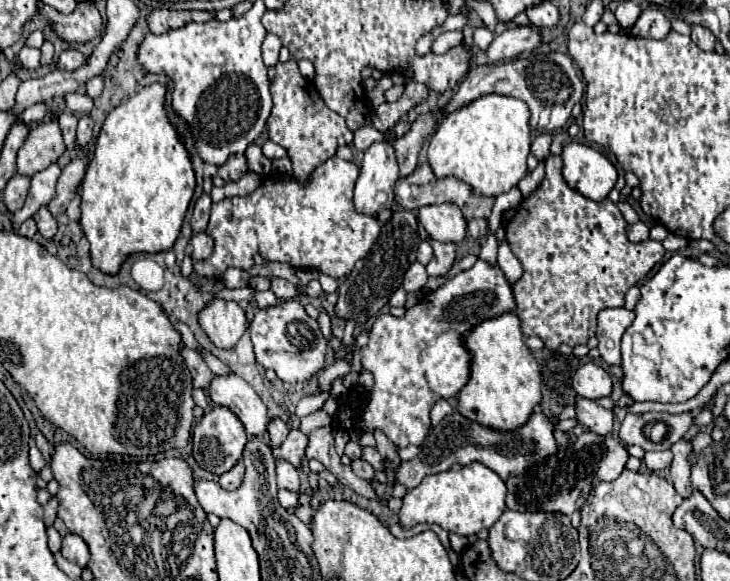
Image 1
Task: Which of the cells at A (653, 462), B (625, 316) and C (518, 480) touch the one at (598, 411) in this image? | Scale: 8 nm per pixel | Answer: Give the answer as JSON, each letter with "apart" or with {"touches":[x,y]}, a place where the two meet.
{"A":"apart","B":"apart","C":{"touches":[596,433]}}

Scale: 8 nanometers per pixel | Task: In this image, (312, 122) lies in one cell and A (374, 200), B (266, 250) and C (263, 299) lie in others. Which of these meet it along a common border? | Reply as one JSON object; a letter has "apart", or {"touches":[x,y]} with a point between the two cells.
{"A":"apart","B":{"touches":[311,171]},"C":"apart"}

